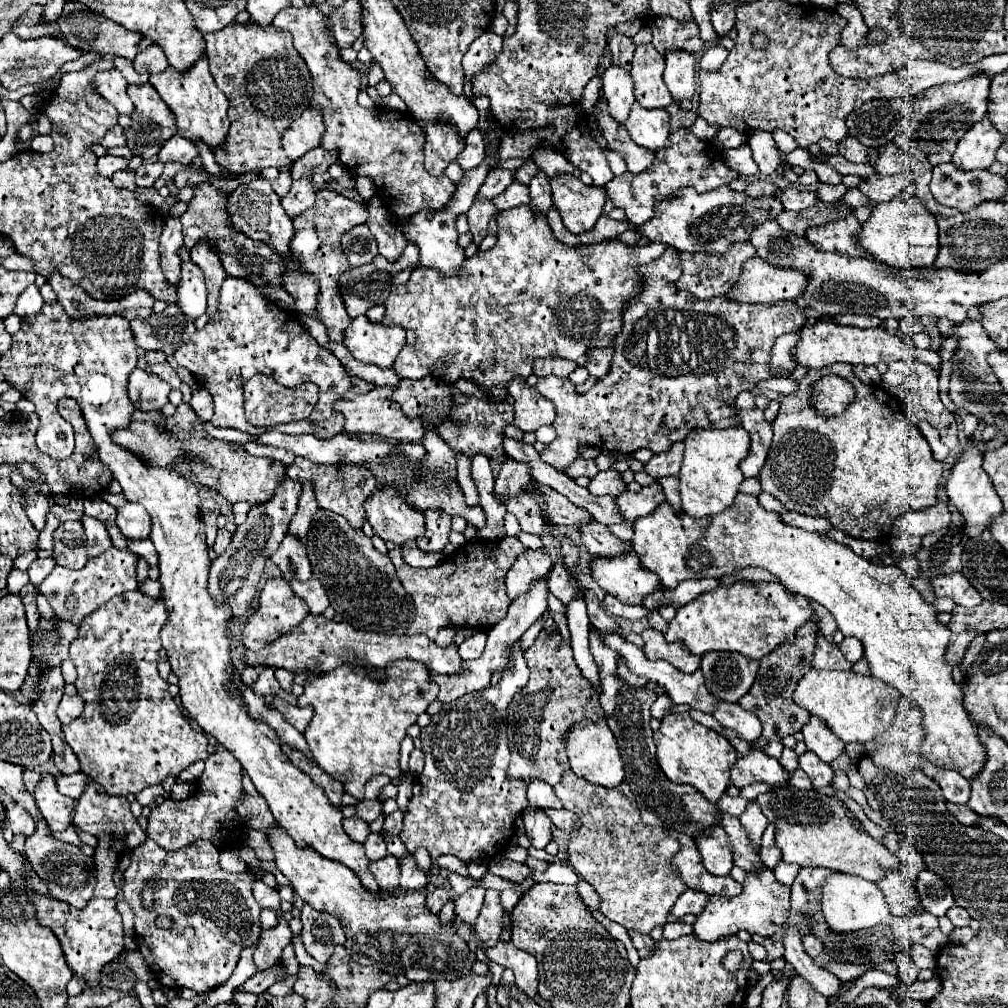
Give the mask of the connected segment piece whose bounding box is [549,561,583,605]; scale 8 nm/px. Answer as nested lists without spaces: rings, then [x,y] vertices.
[[[561,561],[557,565],[553,565],[553,571],[549,575],[549,589],[563,605],[575,601],[583,593],[579,583],[571,577],[571,573],[563,567]]]

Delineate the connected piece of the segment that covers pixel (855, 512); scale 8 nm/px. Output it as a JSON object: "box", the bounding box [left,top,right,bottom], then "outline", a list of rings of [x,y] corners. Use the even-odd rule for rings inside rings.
{"box":[759,365,944,541],"outline":[[[831,365],[831,367],[819,369],[819,371],[809,371],[805,379],[797,381],[797,391],[795,391],[795,393],[789,393],[789,395],[783,395],[781,401],[779,401],[779,405],[781,405],[779,415],[777,415],[777,419],[773,421],[773,433],[775,433],[775,437],[773,437],[773,443],[771,443],[771,449],[769,449],[769,457],[767,457],[767,461],[765,461],[765,467],[763,467],[761,473],[759,473],[759,481],[761,481],[763,491],[767,491],[767,493],[771,493],[773,497],[777,497],[789,511],[797,511],[797,513],[811,515],[811,517],[825,517],[825,519],[831,521],[831,525],[833,525],[835,529],[839,529],[839,531],[843,531],[843,533],[847,533],[847,535],[851,535],[851,537],[855,537],[855,539],[873,539],[873,541],[875,541],[875,539],[879,539],[879,533],[887,533],[889,527],[891,527],[891,523],[893,523],[899,515],[903,515],[905,511],[925,509],[925,507],[931,507],[931,505],[935,503],[939,480],[942,478],[944,472],[944,464],[933,459],[931,449],[929,449],[929,443],[927,443],[925,437],[919,433],[919,429],[905,417],[899,408],[891,406],[899,405],[897,399],[891,397],[889,393],[885,393],[885,389],[881,389],[879,385],[871,387],[871,385],[861,383],[861,381],[855,377],[855,373],[853,373],[853,365]],[[825,375],[839,375],[839,377],[843,377],[843,379],[847,379],[847,381],[851,381],[851,383],[855,385],[855,391],[857,391],[857,393],[855,393],[855,399],[853,399],[853,403],[847,407],[847,411],[841,413],[839,417],[819,417],[819,415],[815,415],[815,413],[803,413],[803,411],[809,409],[809,405],[807,405],[807,389],[809,389],[809,385],[811,385],[815,379],[825,377]]]}

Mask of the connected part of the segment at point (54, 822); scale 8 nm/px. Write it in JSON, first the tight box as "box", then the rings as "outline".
{"box":[33,773,75,829],"outline":[[[43,773],[39,785],[33,791],[39,811],[51,829],[67,829],[71,825],[71,813],[75,809],[75,801],[61,795],[55,787],[55,775]]]}

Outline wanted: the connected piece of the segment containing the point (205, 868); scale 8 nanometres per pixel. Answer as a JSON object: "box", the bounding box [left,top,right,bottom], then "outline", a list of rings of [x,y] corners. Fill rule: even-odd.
{"box":[123,839,261,993],"outline":[[[147,839],[135,851],[131,851],[131,865],[125,869],[125,885],[123,895],[131,909],[135,911],[135,933],[139,947],[149,947],[149,967],[155,975],[155,979],[165,987],[187,987],[197,993],[203,993],[207,989],[213,989],[221,983],[225,983],[239,959],[239,953],[255,943],[259,939],[261,927],[259,927],[259,913],[261,907],[257,905],[253,897],[253,875],[249,871],[245,873],[229,873],[219,865],[219,851],[213,843],[207,843],[199,839],[199,843],[191,843],[191,847],[183,847],[177,851],[165,851],[159,847],[153,839]],[[157,877],[159,887],[155,891],[155,905],[153,911],[145,911],[141,907],[141,889],[147,883],[147,879]],[[159,915],[169,915],[173,919],[171,929],[159,929],[155,927],[155,919]]]}

